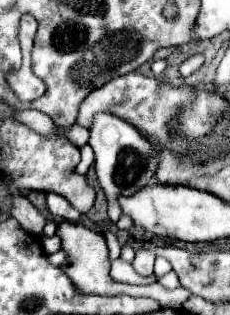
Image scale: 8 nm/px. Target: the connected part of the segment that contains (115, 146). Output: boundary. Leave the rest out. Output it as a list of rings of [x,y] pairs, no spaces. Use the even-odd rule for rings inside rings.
[[[101,113],[95,117],[95,121],[91,125],[89,145],[95,151],[97,181],[99,181],[101,189],[105,191],[107,201],[109,201],[109,219],[111,219],[111,223],[117,223],[121,217],[117,197],[119,195],[131,195],[137,189],[141,189],[143,185],[153,181],[153,173],[157,167],[157,153],[141,137],[141,133],[133,125],[129,125],[127,121],[115,117],[115,115],[109,115],[109,113]],[[111,199],[115,199],[115,203],[111,203]]]

